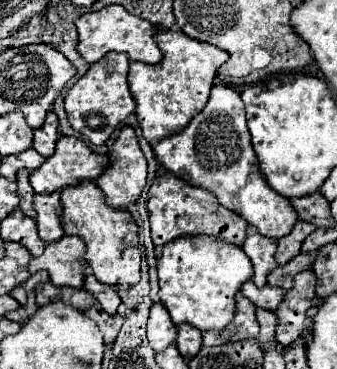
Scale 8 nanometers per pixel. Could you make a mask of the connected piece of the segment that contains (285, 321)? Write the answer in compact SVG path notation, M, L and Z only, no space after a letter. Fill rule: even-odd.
M302 270L294 276L294 286L284 292L284 300L278 306L278 326L276 326L276 340L282 346L294 342L306 322L306 312L314 306L314 286L316 274L312 270Z

